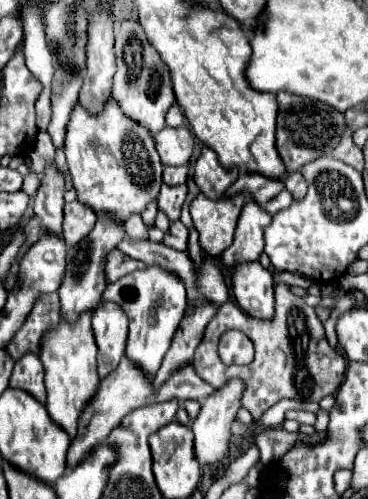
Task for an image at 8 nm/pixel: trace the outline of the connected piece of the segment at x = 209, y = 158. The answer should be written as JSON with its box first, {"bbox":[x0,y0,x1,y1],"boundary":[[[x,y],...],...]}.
{"bbox":[194,148,236,200],"boundary":[[[202,148],[198,160],[194,162],[194,182],[202,194],[212,196],[212,200],[222,198],[226,188],[236,180],[236,168],[224,168],[218,162],[218,156],[210,148]]]}

